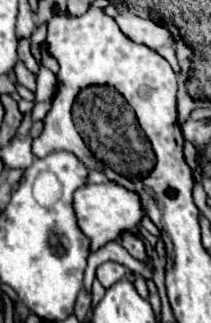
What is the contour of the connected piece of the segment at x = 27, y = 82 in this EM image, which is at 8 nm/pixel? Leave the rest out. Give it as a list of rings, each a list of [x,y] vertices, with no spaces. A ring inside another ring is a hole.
[[[20,60],[18,64],[16,64],[16,76],[18,76],[18,80],[20,80],[20,84],[24,84],[28,90],[32,90],[32,92],[36,92],[36,74],[34,72],[30,72],[26,66],[24,66],[24,62]]]

